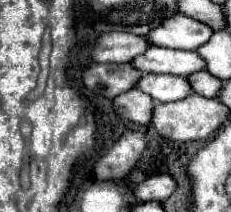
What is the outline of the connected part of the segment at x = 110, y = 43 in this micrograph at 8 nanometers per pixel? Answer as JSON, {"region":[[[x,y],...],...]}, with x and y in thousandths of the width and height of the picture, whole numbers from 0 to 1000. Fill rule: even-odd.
{"region":[[[455,151],[394,264],[411,292],[567,292],[628,255],[662,208],[628,170],[567,170],[558,151]]]}

